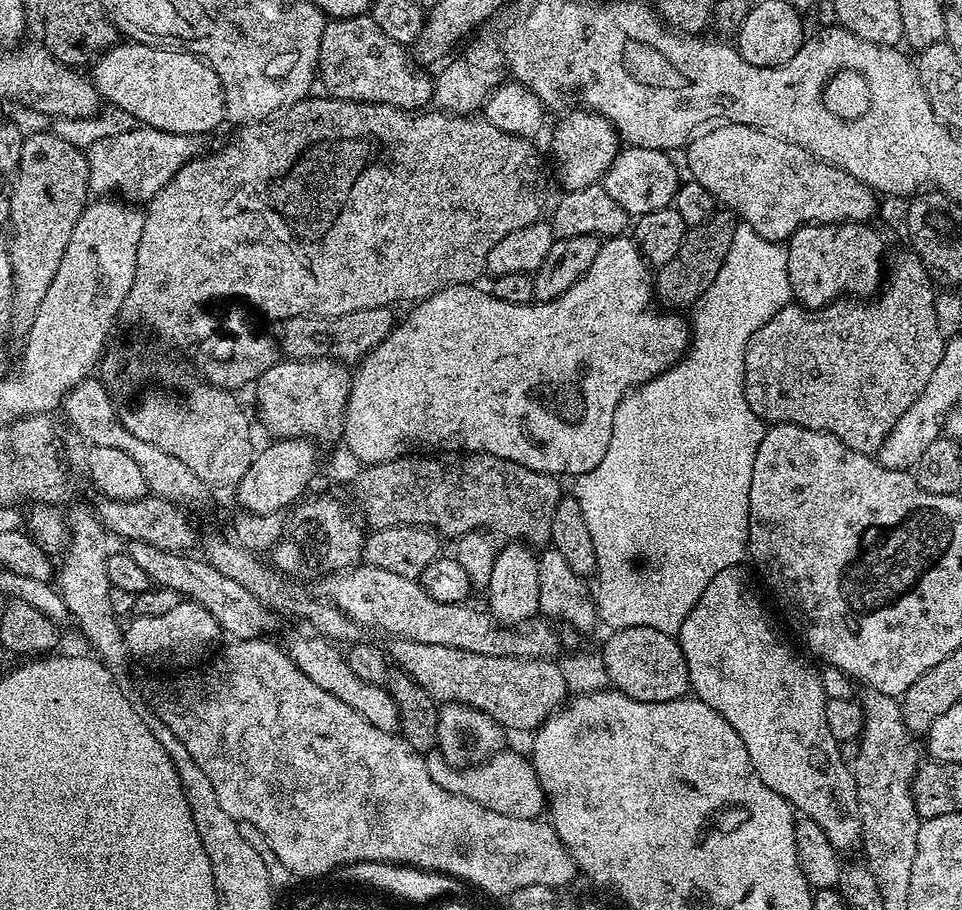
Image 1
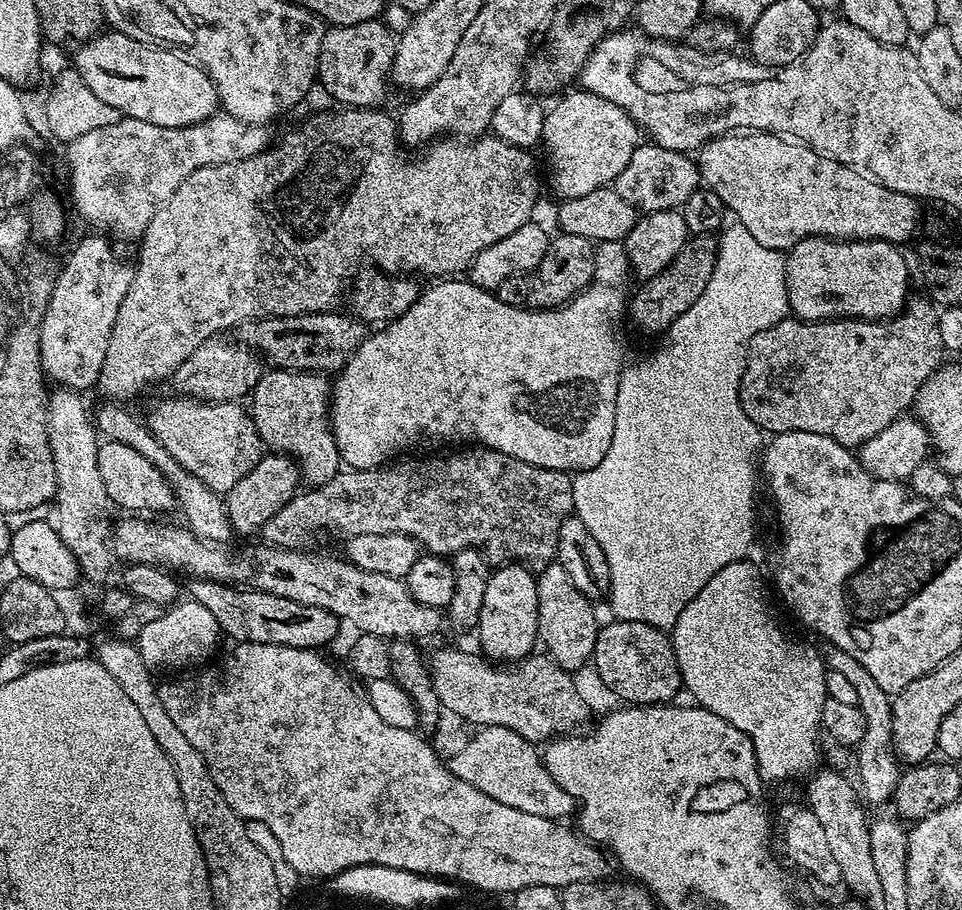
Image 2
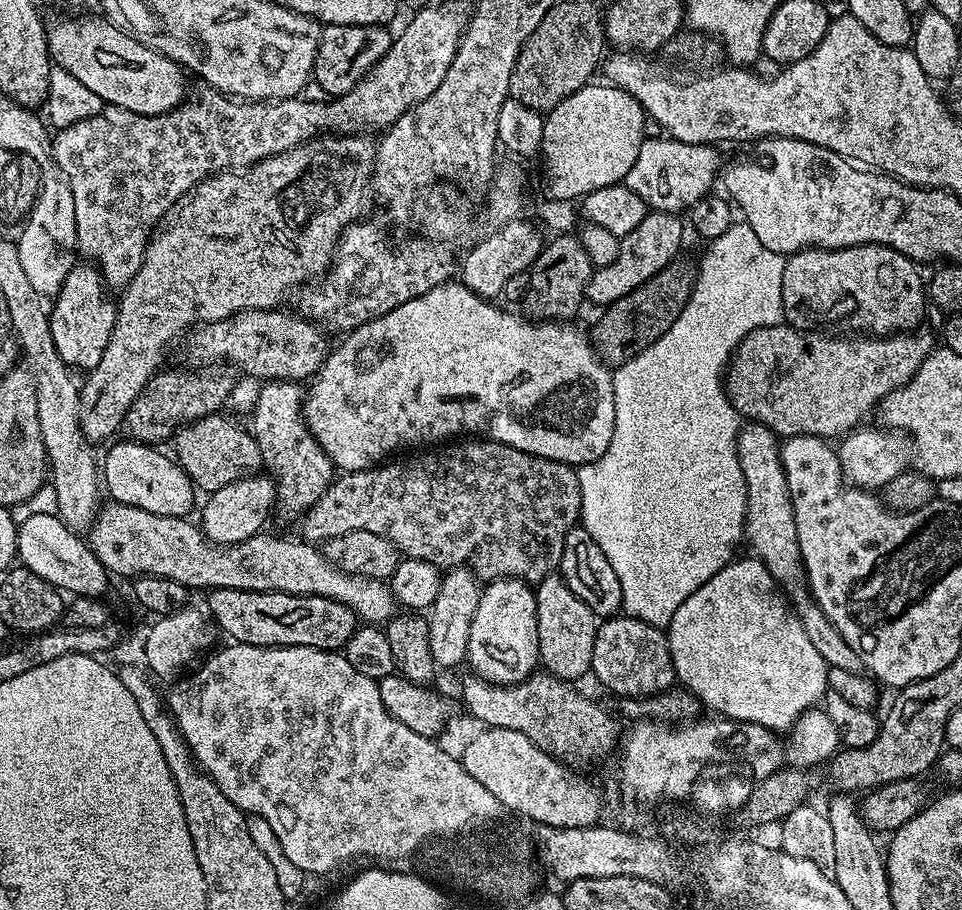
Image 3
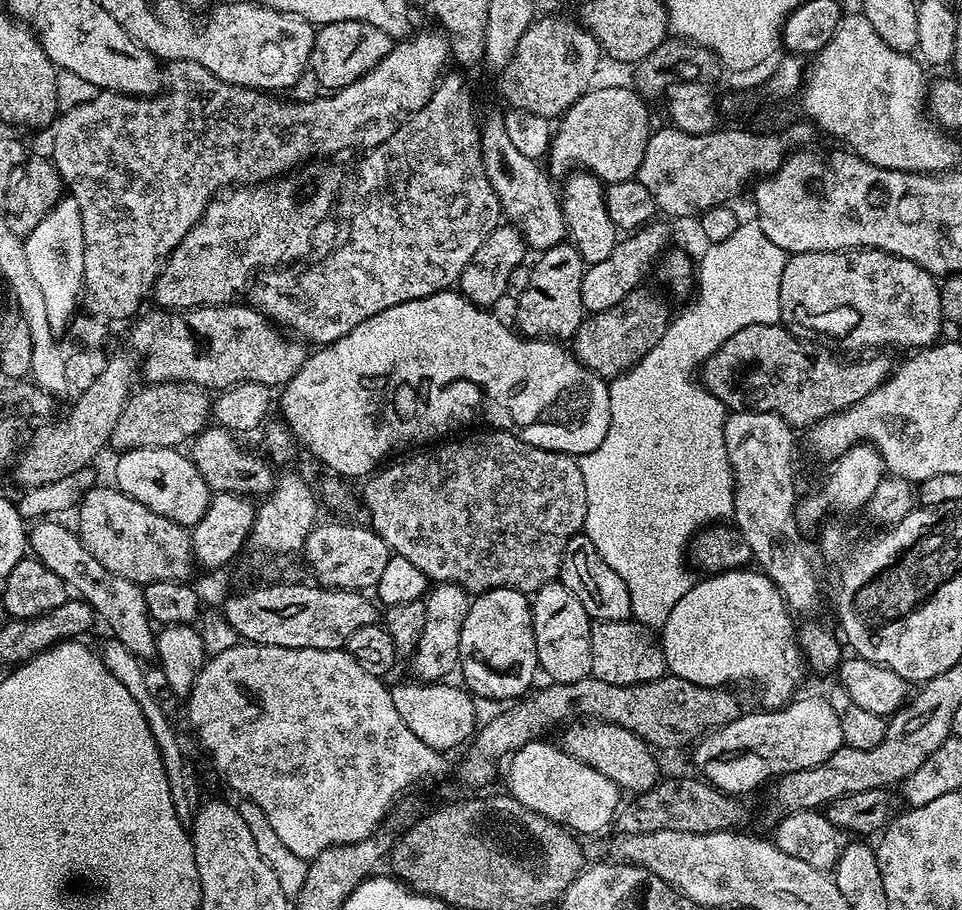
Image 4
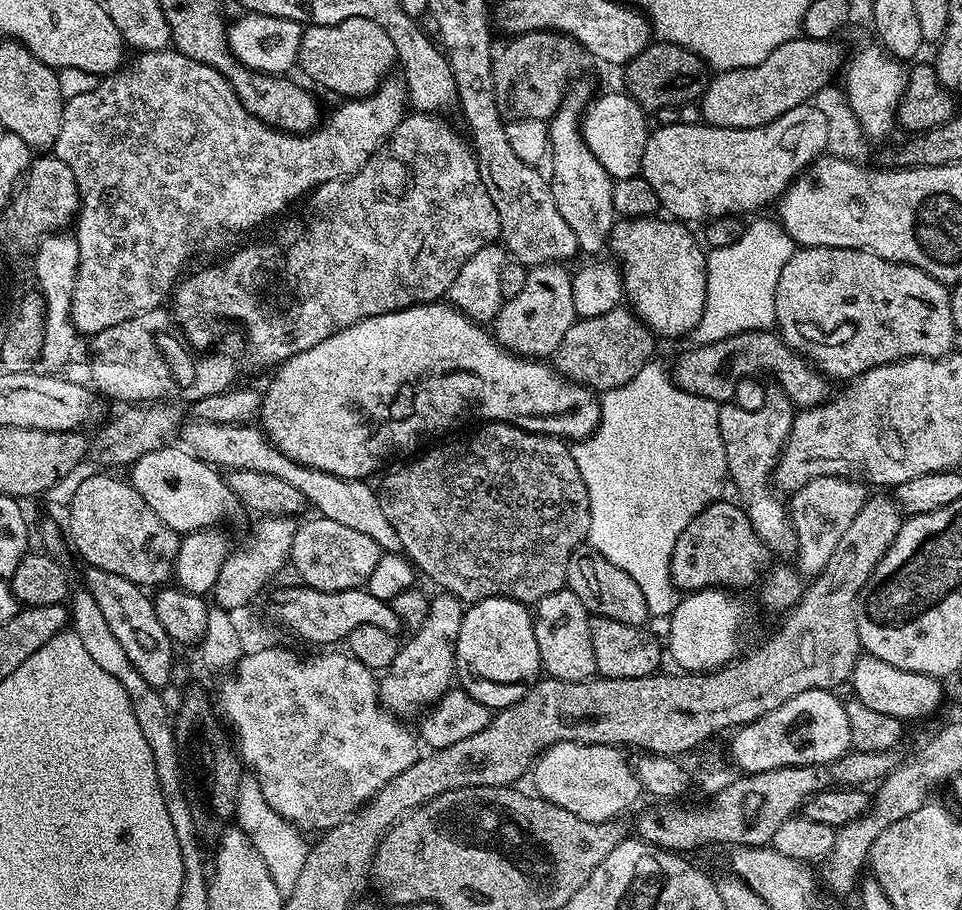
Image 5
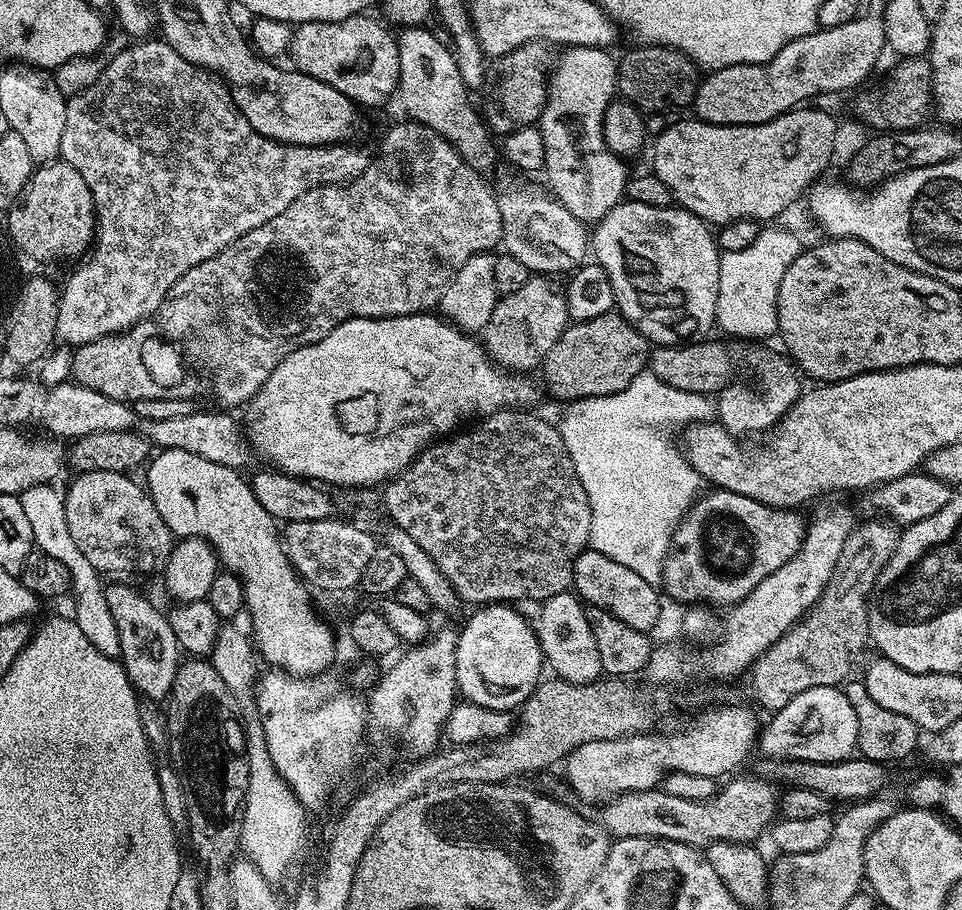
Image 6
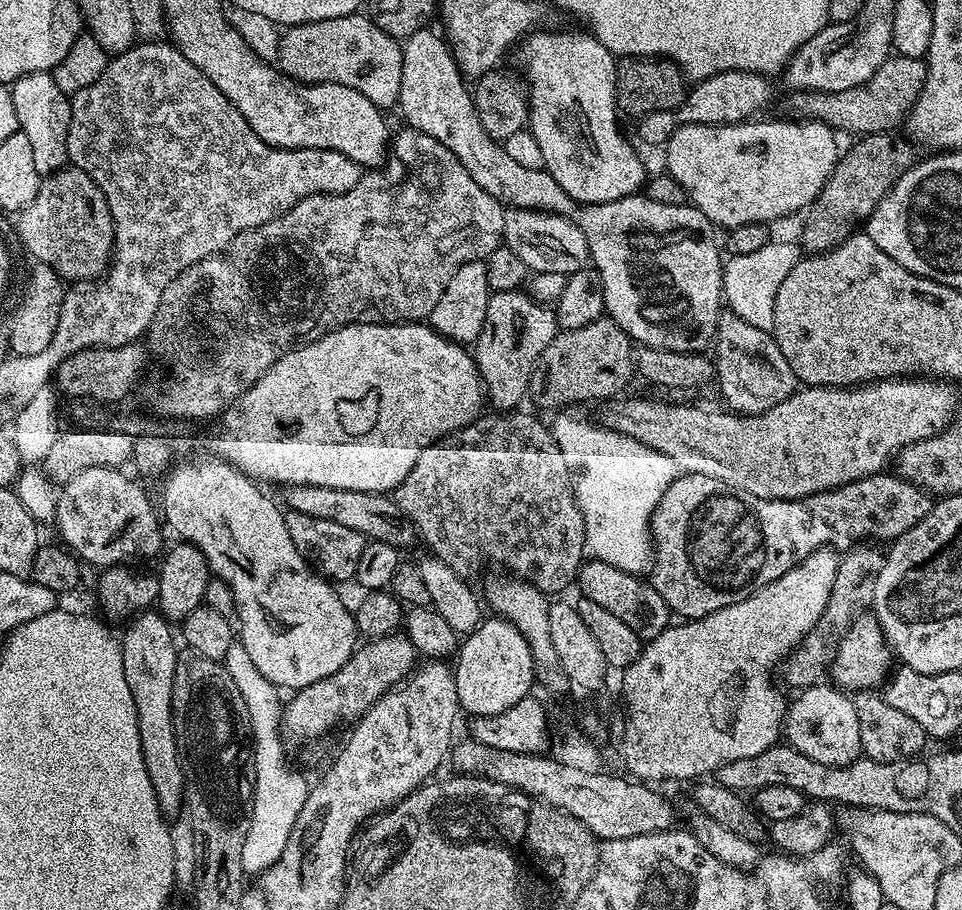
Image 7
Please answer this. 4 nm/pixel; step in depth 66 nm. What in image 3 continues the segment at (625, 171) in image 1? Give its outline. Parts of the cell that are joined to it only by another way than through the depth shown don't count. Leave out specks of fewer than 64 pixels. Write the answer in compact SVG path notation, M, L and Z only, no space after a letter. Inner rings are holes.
M645 139L638 158L635 159L634 166L626 174L623 183L630 190L634 190L634 194L646 200L649 209L680 214L683 213L683 208L684 211L691 210L703 196L713 191L712 183L715 180L717 183L722 163L720 164L720 156L713 145L663 139Z

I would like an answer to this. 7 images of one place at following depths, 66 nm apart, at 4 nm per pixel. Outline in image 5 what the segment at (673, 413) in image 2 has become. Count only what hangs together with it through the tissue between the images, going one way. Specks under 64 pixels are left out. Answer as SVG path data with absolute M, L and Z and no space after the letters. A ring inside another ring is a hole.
M772 220L749 223L738 242L707 253L706 306L694 333L696 344L713 344L739 332L762 332L775 325L774 286L778 286L782 266L790 262L794 245L783 227ZM659 362L647 364L642 370L638 370L638 374L634 378L630 378L630 382L626 382L626 386L603 393L599 397L599 402L599 426L592 431L592 435L588 439L575 441L571 445L574 462L578 462L578 470L582 474L582 482L586 482L586 490L590 498L590 530L588 531L588 540L592 547L598 550L598 554L602 554L602 558L614 562L614 566L618 566L618 570L626 570L626 574L630 574L630 578L634 578L634 582L638 582L638 590L642 590L642 594L646 598L649 617L664 616L663 618L668 618L671 617L672 611L678 603L678 589L670 574L670 562L674 554L674 542L678 542L682 530L686 530L686 526L690 526L690 522L698 513L706 510L711 504L716 503L717 500L725 495L724 484L726 488L726 481L729 479L726 450L722 442L722 434L718 430L718 414L720 413L720 409L715 400L707 400L701 396L683 392L672 381L669 369L665 365L663 368Z

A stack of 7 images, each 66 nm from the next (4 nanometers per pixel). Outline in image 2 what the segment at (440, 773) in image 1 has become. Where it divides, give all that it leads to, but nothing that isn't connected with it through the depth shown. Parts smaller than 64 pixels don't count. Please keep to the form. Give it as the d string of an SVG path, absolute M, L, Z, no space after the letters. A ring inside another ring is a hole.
M485 724L473 732L476 733L446 760L448 769L462 778L462 782L470 782L470 786L482 790L482 794L490 794L490 798L494 798L494 802L502 802L502 806L514 806L514 810L526 810L526 814L538 814L538 818L563 821L568 818L564 816L571 814L572 808L574 812L572 796L566 794L566 790L562 790L562 786L554 782L554 778L550 778L537 745L523 740L521 736L514 734L514 730L506 730L506 726Z

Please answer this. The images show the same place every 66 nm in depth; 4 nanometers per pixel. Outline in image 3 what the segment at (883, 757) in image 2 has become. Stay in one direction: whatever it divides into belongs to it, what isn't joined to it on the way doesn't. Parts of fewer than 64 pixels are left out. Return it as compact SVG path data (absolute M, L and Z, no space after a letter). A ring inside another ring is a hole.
M745 423L740 429L738 446L738 462L742 466L742 474L746 478L746 494L748 495L748 513L744 519L746 544L753 548L755 559L761 560L766 570L775 578L785 597L790 601L796 616L806 630L806 638L814 645L814 650L822 654L829 668L846 670L850 674L864 672L862 658L846 646L846 638L834 630L834 626L822 614L816 605L816 599L808 590L808 578L804 574L804 563L800 561L800 543L798 530L794 522L794 506L790 498L790 490L786 486L786 470L780 457L781 441L775 432L766 426Z

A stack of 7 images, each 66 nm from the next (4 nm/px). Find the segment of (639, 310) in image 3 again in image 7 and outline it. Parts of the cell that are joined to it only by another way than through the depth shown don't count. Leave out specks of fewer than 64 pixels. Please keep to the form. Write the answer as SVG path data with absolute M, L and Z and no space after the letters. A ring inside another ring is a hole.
M601 318L590 322L586 326L578 326L571 330L557 331L556 337L550 342L550 346L546 346L546 350L542 350L542 354L538 358L538 362L534 366L534 374L528 383L528 396L540 408L560 408L556 410L564 410L567 404L584 404L587 400L608 400L611 396L616 396L628 383L634 380L634 342L626 334L626 330L622 330L622 326L618 326L613 320Z

